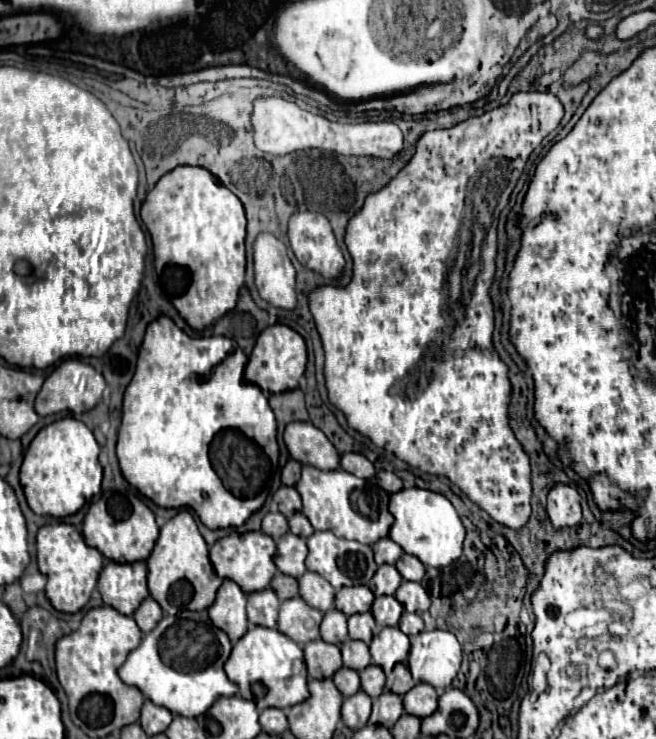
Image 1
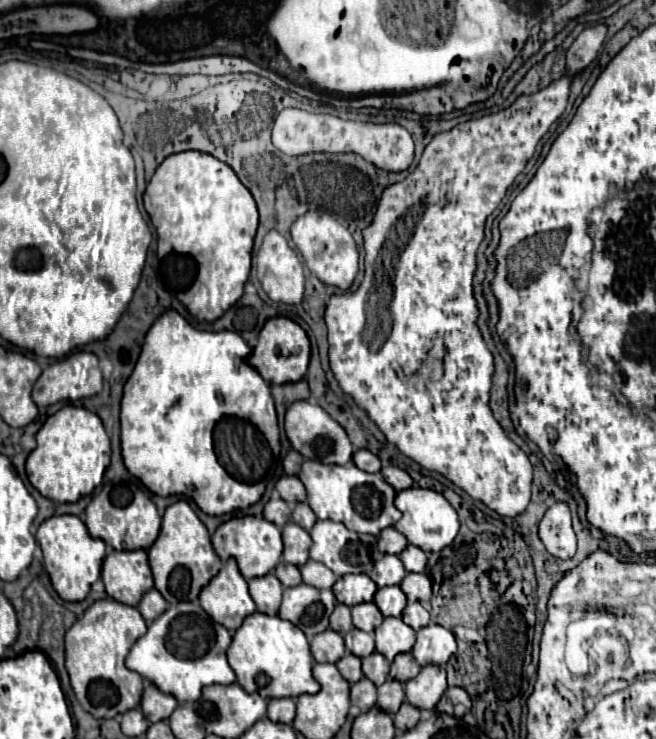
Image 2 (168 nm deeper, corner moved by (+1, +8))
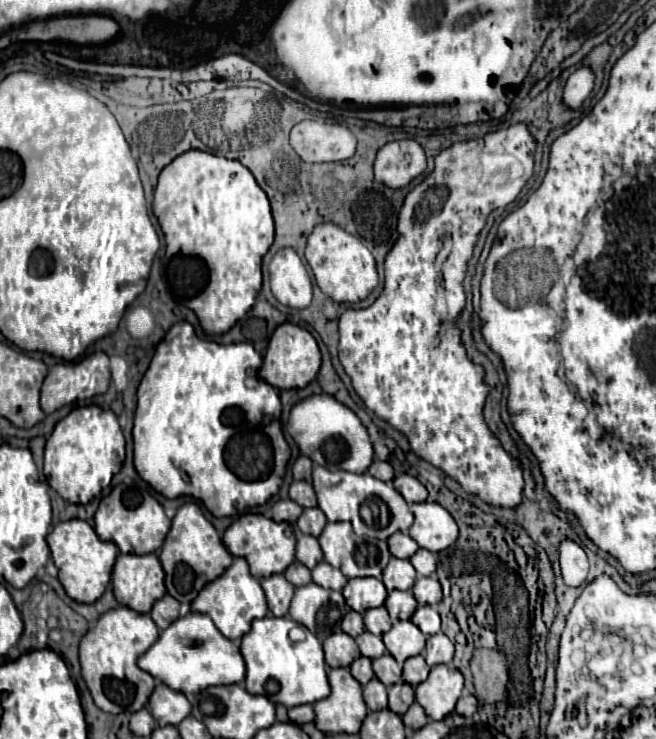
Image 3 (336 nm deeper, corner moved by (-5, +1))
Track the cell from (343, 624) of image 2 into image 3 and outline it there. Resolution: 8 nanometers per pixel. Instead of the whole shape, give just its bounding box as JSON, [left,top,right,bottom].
[342,610,364,638]

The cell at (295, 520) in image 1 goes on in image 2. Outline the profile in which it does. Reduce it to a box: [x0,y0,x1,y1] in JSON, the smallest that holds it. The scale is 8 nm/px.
[292,503,316,531]

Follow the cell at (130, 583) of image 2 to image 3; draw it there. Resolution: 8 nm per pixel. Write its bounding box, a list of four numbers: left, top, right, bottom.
[112,554,166,612]

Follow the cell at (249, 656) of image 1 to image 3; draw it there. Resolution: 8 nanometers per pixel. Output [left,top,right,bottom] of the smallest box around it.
[240,616,330,708]

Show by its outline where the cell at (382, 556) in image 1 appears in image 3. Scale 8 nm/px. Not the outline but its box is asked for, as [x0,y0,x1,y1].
[388,532,420,558]

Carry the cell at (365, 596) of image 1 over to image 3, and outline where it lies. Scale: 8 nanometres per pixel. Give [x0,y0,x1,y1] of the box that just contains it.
[342,578,386,612]

